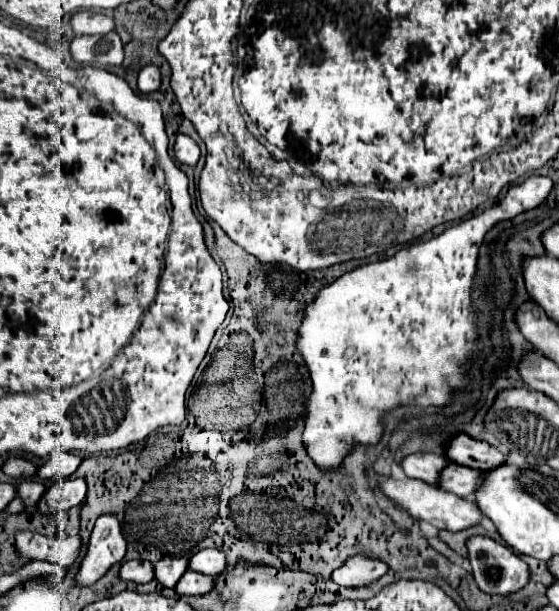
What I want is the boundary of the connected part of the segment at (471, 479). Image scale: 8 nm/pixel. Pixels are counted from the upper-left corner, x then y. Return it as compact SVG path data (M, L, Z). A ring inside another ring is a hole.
M450 463L440 471L438 487L450 491L458 497L468 497L480 483L480 473L476 469L468 469L458 463Z

